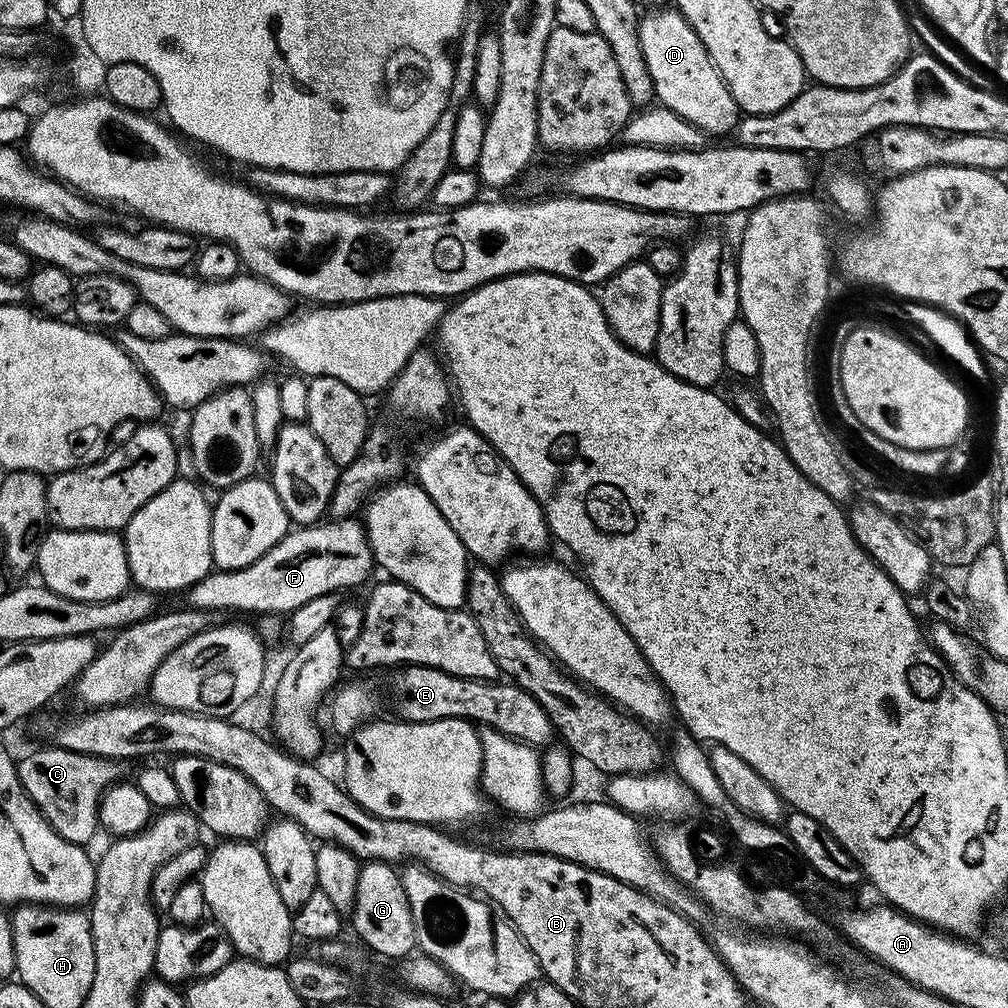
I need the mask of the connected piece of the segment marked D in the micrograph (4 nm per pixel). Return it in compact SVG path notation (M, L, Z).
M672 6L662 9L661 12L652 12L639 21L638 33L642 54L646 60L650 78L654 82L655 99L663 107L669 108L674 114L688 120L709 137L724 136L727 132L728 135L735 133L736 125L740 123L742 115L740 107L734 102L726 82L718 74L714 62L708 56L706 46L702 46L698 34L694 34L684 15Z

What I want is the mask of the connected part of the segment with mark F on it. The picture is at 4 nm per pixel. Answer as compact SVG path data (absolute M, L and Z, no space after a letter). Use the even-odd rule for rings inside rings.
M329 519L307 526L296 526L288 531L262 558L258 558L250 566L239 568L233 572L213 570L202 577L199 582L187 589L186 600L189 608L205 608L208 612L256 612L255 614L290 614L302 602L310 602L310 598L322 598L340 594L343 588L356 588L374 569L372 547L368 545L368 533L359 519Z

